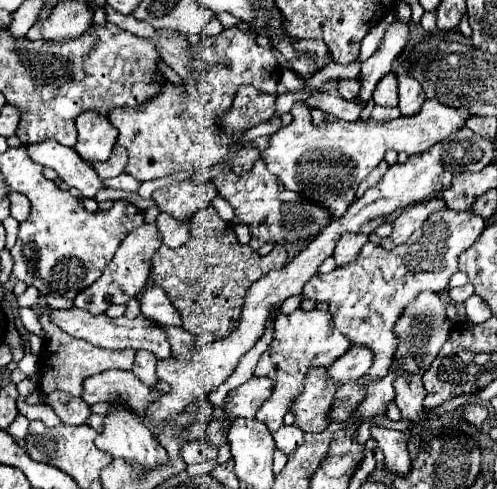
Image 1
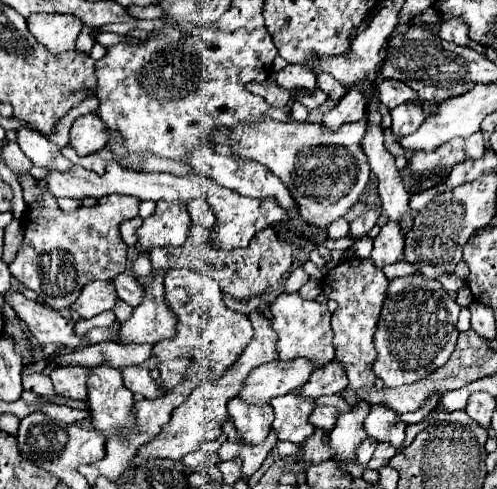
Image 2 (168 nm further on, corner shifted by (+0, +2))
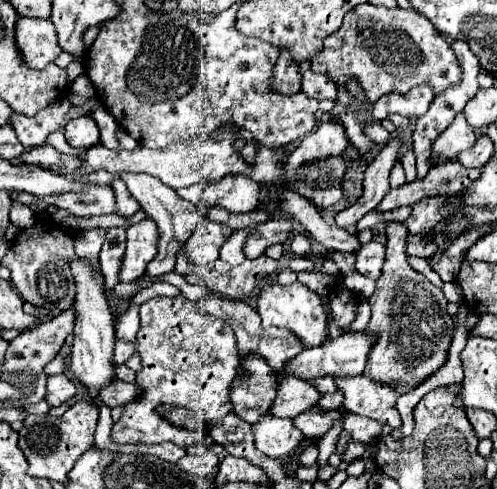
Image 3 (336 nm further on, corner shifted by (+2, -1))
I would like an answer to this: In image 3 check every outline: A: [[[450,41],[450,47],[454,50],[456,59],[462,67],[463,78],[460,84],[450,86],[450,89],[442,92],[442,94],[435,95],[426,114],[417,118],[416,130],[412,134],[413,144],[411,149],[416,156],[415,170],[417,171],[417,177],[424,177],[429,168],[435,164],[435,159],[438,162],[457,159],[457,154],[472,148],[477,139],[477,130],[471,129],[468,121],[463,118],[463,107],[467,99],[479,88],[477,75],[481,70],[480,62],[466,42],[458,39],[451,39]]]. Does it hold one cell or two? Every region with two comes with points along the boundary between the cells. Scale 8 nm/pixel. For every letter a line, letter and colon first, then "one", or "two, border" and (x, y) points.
A: two, border (462, 113), (459, 113), (451, 121), (430, 146), (430, 152), (435, 158)

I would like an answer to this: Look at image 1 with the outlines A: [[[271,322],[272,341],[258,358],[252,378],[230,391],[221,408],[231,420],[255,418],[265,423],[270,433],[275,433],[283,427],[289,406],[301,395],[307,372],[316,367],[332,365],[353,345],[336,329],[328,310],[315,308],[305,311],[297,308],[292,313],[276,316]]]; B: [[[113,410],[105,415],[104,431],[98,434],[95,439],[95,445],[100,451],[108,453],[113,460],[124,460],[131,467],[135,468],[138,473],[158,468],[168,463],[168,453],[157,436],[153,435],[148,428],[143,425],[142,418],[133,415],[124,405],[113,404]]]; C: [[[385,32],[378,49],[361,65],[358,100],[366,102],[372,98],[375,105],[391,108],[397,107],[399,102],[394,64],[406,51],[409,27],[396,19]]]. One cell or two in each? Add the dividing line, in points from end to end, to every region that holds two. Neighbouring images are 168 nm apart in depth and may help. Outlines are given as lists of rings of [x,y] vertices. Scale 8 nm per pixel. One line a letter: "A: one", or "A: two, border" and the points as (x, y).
A: two, border (253, 376), (265, 376), (271, 380), (272, 384), (271, 394), (259, 407), (255, 417)
B: one
C: two, border (393, 71), (388, 72), (375, 85), (372, 97)

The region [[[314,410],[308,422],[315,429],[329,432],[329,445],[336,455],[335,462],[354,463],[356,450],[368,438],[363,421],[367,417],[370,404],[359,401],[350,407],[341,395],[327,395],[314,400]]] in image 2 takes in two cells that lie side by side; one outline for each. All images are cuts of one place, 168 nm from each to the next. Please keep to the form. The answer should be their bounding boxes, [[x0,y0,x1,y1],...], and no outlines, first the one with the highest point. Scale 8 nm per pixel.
[[308,395,350,431],[329,401,369,463]]

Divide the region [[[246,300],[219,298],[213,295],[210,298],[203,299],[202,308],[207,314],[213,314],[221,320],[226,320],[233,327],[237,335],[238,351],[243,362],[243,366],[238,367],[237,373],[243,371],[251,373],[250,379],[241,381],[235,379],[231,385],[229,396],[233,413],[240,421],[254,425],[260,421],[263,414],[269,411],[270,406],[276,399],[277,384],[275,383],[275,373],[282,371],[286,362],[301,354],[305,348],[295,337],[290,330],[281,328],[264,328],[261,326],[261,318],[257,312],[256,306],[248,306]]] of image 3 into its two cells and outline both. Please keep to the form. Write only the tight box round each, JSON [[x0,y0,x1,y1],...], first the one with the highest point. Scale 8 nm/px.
[[202,295,305,373],[229,356,277,425]]

